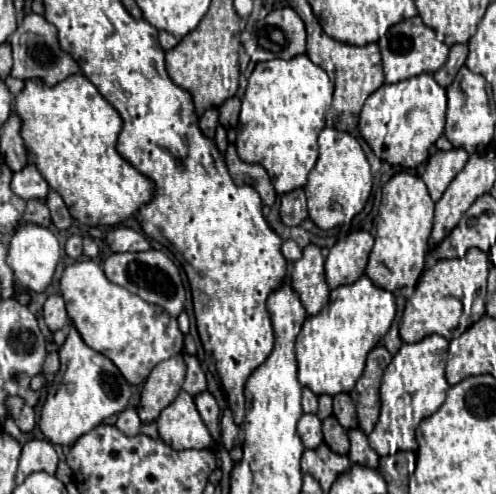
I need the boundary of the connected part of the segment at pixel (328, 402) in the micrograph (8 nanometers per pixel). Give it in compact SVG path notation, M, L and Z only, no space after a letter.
M320 395L320 397L318 397L318 401L320 401L318 419L320 419L320 421L324 421L326 417L330 417L330 415L332 415L332 397L330 397L330 395Z

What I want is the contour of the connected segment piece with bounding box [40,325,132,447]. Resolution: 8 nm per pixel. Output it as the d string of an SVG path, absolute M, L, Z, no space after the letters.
M72 325L66 343L60 347L60 373L56 383L56 389L52 393L48 391L42 405L40 429L50 443L62 447L72 447L84 433L108 421L112 415L122 413L132 395L132 385L122 377L116 365L102 353L90 349Z

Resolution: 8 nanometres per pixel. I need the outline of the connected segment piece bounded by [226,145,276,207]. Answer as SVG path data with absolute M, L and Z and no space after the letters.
M228 145L228 151L226 151L226 165L228 165L228 171L234 179L236 185L252 185L262 203L272 207L274 201L276 201L276 191L272 187L272 181L268 177L268 173L260 167L260 165L252 165L252 163L244 163L238 159L236 155L236 147L234 145Z

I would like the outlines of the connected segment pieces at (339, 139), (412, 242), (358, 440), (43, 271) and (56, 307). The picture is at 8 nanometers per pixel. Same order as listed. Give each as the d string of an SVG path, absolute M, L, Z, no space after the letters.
M326 127L318 137L318 145L320 157L314 169L308 173L308 183L304 191L308 199L310 219L320 229L332 229L350 223L364 209L372 193L372 173L360 143L352 135Z
M396 173L382 189L382 203L376 219L376 243L372 247L366 275L380 289L396 291L414 287L426 267L428 239L432 233L434 203L424 181L412 173Z
M350 429L350 431L348 431L348 437L350 437L348 459L350 459L354 465L364 465L364 467L376 469L380 457L378 457L378 453L376 453L374 449L370 449L364 431L362 431L362 429Z
M32 223L18 227L18 231L14 233L14 237L10 241L8 257L6 257L8 265L14 271L16 281L22 283L26 289L36 291L36 293L44 291L50 285L54 271L56 271L56 265L58 265L58 259L60 259L60 247L58 247L56 235L50 229L38 227L38 225L32 225Z
M50 295L46 299L46 303L44 303L44 321L46 321L46 325L52 333L66 327L68 317L66 317L66 305L64 305L62 295Z

